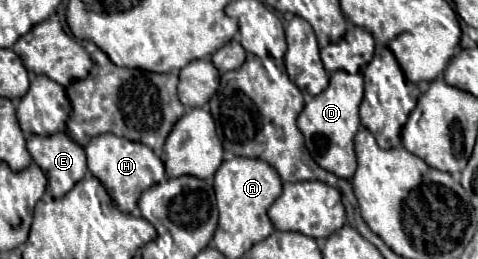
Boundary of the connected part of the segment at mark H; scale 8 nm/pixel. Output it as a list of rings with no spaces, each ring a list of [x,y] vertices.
[[[105,133],[91,139],[91,143],[85,147],[85,153],[87,153],[89,171],[103,183],[103,187],[107,189],[107,193],[123,213],[133,213],[137,209],[137,201],[141,193],[151,185],[163,183],[167,179],[161,159],[147,145],[137,141],[129,141],[129,139]]]

